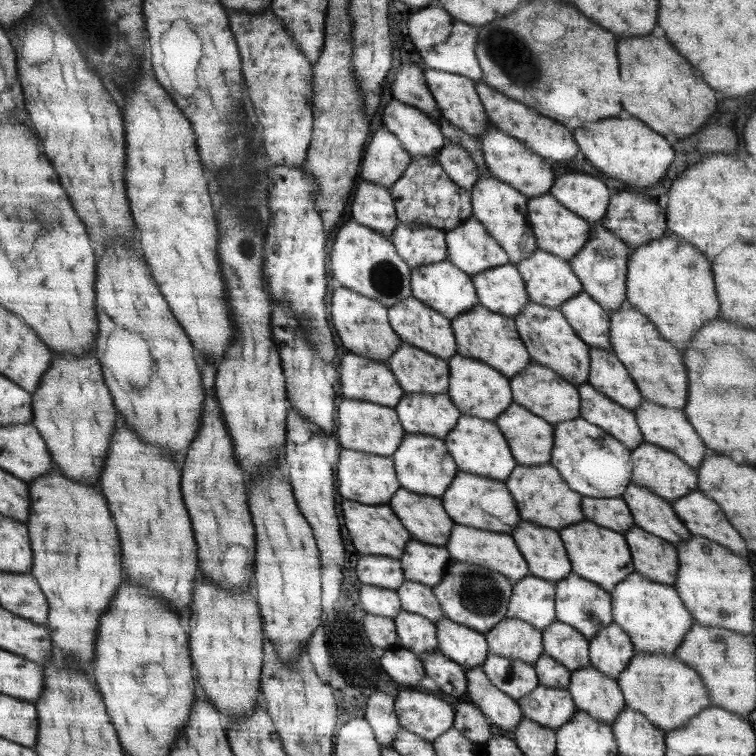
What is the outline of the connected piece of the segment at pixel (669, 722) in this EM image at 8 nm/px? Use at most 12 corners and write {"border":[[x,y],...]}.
{"border":[[665,655],[631,658],[616,679],[626,708],[681,728],[707,692]]}

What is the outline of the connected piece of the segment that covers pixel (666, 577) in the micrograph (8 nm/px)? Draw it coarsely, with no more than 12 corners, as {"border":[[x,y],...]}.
{"border":[[635,526],[623,536],[637,574],[674,584],[674,545]]}

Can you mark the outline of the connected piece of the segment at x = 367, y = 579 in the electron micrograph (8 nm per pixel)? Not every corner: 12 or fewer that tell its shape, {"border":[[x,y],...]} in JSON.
{"border":[[361,556],[361,584],[395,591],[403,584],[398,559]]}

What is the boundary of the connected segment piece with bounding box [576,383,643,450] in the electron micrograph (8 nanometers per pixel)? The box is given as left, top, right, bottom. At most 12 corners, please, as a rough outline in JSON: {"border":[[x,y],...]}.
{"border":[[588,383],[576,387],[579,417],[627,450],[643,440],[633,411]]}

